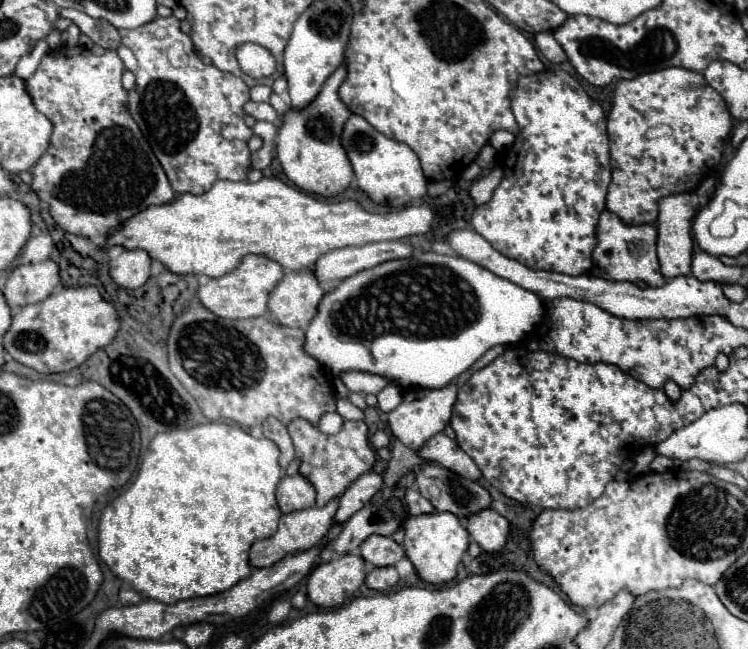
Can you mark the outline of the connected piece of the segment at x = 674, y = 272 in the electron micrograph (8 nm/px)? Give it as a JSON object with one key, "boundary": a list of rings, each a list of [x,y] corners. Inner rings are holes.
{"boundary":[[[675,193],[659,201],[657,255],[661,263],[661,273],[665,279],[673,279],[673,277],[691,273],[691,253],[693,253],[691,223],[693,223],[697,209],[699,209],[699,197],[695,193]]]}

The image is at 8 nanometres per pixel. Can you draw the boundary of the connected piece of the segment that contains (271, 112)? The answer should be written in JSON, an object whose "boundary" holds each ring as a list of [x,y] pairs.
{"boundary":[[[249,101],[249,103],[245,105],[245,111],[247,111],[249,115],[253,115],[257,121],[269,121],[269,123],[273,123],[273,121],[279,119],[277,111],[275,111],[269,103],[255,103],[255,101]]]}

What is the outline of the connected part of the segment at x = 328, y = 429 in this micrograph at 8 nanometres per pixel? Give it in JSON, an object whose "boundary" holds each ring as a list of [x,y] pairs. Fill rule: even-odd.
{"boundary":[[[325,413],[319,421],[319,429],[323,433],[339,433],[341,431],[341,425],[343,425],[343,417],[339,413]]]}

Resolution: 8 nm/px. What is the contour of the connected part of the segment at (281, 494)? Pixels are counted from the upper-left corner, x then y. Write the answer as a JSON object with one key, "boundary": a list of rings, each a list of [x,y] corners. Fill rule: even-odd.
{"boundary":[[[301,473],[285,475],[277,485],[277,503],[283,513],[315,507],[315,489]]]}

